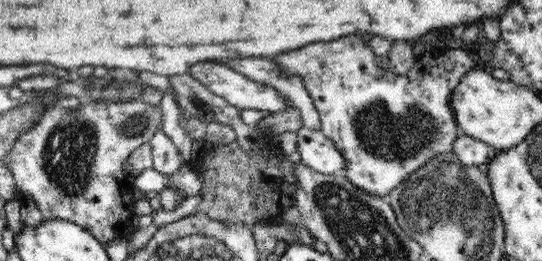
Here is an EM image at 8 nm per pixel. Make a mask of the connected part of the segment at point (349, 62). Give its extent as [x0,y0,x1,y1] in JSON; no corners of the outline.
[271,35,478,197]

